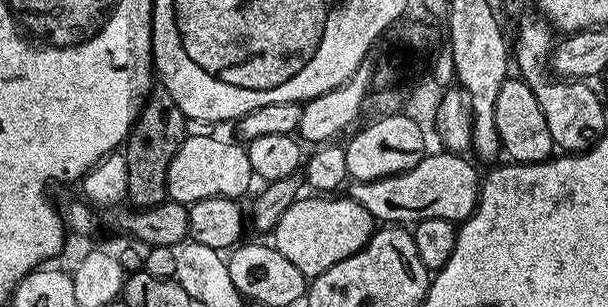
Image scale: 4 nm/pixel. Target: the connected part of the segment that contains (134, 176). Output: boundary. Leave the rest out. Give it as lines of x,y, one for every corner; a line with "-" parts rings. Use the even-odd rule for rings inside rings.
164,89
150,90
133,128
129,130
129,138
123,144
127,161
128,202
134,208
154,207
166,202
167,169
171,165
171,157
179,153
179,145
183,145
185,140
185,122
185,112
179,109
171,93

